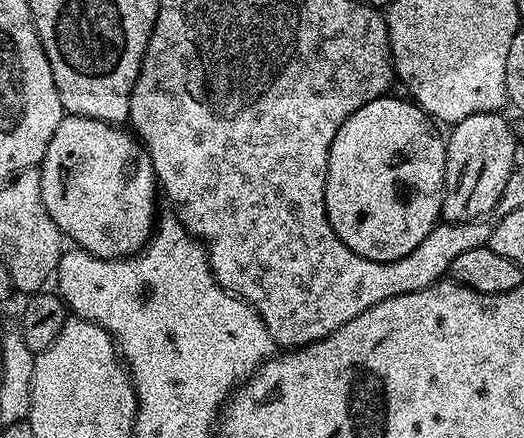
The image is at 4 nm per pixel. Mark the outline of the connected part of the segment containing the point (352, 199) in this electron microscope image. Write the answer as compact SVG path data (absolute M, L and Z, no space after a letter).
M405 96L393 97L376 98L351 112L351 116L343 120L339 132L335 132L327 160L327 220L335 236L339 236L351 252L372 262L394 262L415 252L415 248L419 248L419 244L423 244L442 221L446 139L437 131L438 123L416 102Z

